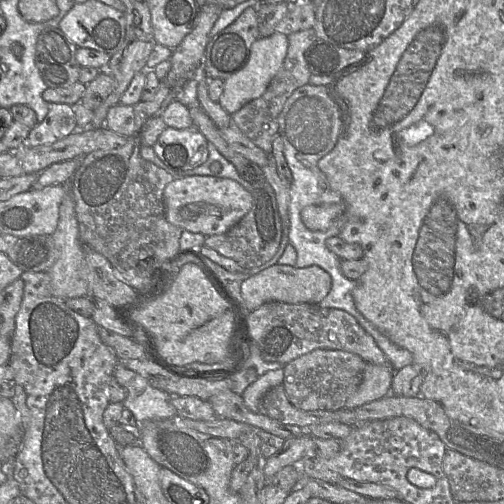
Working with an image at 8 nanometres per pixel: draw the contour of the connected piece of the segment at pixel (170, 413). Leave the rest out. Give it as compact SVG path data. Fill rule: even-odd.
M121 361L116 365L113 377L126 390L126 398L122 402L124 408L128 409L133 414L139 424L177 416L177 410L171 402L171 395L151 386L148 380L125 367Z

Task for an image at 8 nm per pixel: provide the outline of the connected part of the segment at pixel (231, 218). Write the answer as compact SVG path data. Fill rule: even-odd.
M203 175L175 178L164 189L167 220L182 230L205 236L228 231L247 214L252 204L251 193L229 178Z

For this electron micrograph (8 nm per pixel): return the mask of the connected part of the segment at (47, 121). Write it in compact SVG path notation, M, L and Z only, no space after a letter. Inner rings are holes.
M49 103L46 117L30 129L25 146L52 144L78 130L72 105Z

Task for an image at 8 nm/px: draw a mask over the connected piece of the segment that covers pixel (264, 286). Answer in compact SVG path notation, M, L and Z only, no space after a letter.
M276 264L249 277L242 283L242 306L247 312L250 312L267 302L319 304L329 293L331 284L331 276L320 266L312 265L305 268L296 268Z

